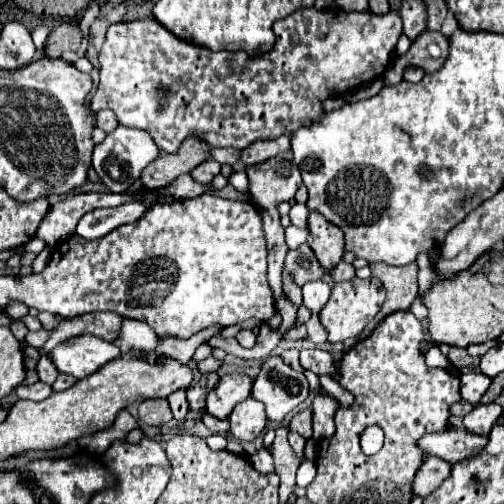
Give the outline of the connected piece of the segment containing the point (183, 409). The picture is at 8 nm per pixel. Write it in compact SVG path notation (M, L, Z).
M184 389L174 391L174 393L168 397L168 403L170 403L170 409L172 409L172 413L174 413L174 419L176 419L176 421L184 421L186 413L188 413L186 391L184 391Z

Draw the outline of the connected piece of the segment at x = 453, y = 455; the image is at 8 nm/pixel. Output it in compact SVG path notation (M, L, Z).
M450 427L444 433L430 433L426 439L418 441L418 445L426 451L426 455L438 455L450 463L458 463L462 459L478 455L488 443L488 437L470 435L466 429Z

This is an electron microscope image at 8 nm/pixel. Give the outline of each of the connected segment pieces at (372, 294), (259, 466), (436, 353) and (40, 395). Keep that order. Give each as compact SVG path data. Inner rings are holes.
M352 277L348 281L334 283L332 285L332 293L330 293L330 299L322 307L322 311L320 311L320 323L328 331L328 341L334 343L334 341L346 341L350 337L358 337L362 333L362 329L380 311L382 303L384 303L384 295L386 295L384 285L376 277L368 277L368 279Z
M262 447L262 449L258 449L252 457L250 457L250 463L256 467L256 471L260 471L260 473L270 473L270 471L274 471L274 457L272 457L272 453L266 449L266 447Z
M432 345L428 351L426 351L426 363L430 367L440 367L440 369L450 369L450 361L440 353L440 347L438 345Z
M34 383L34 385L20 385L16 387L16 393L20 399L30 399L30 401L44 401L50 393L52 393L52 387L48 383Z

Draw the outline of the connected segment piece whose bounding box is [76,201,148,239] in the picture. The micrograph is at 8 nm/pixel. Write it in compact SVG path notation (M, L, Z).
M126 203L126 205L118 205L112 209L98 209L98 211L90 211L90 215L82 217L82 223L78 223L76 233L82 235L84 239L100 239L102 235L110 233L112 229L126 225L126 223L134 223L138 221L144 213L146 213L146 203Z

